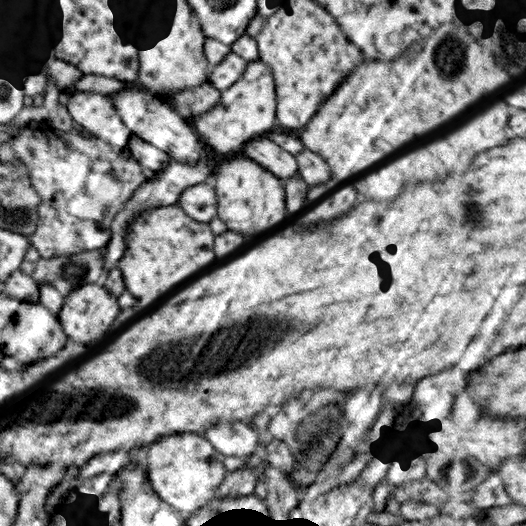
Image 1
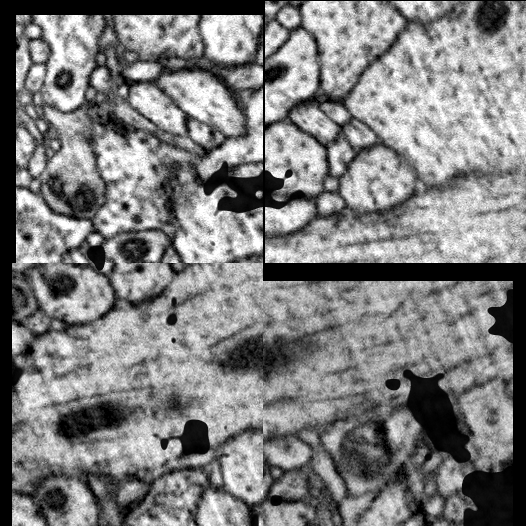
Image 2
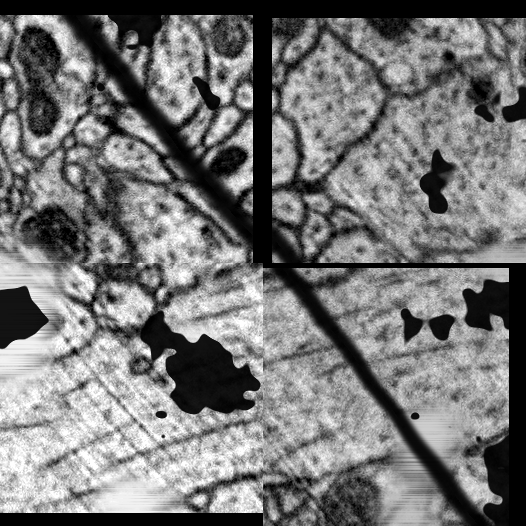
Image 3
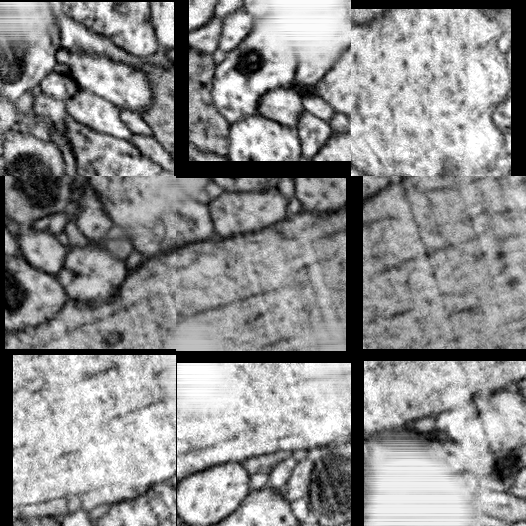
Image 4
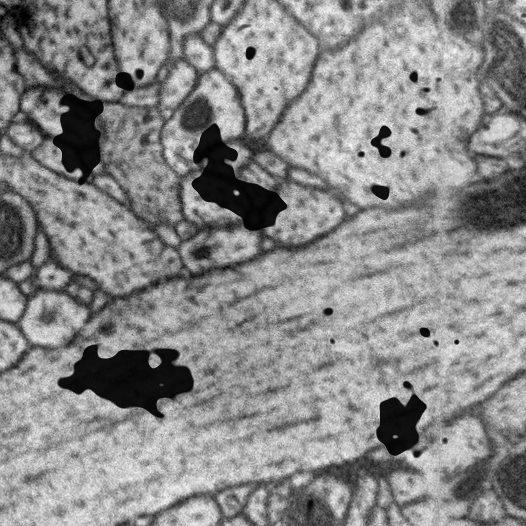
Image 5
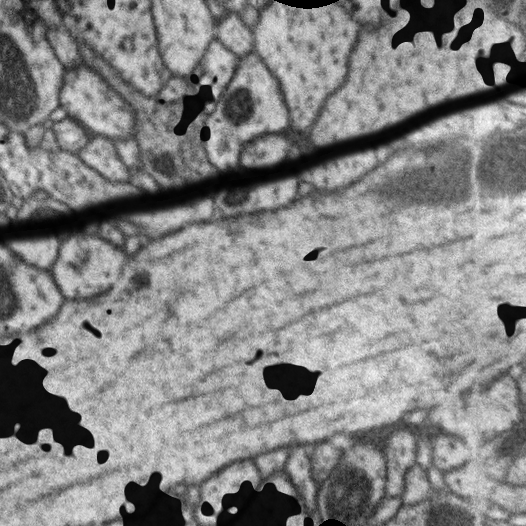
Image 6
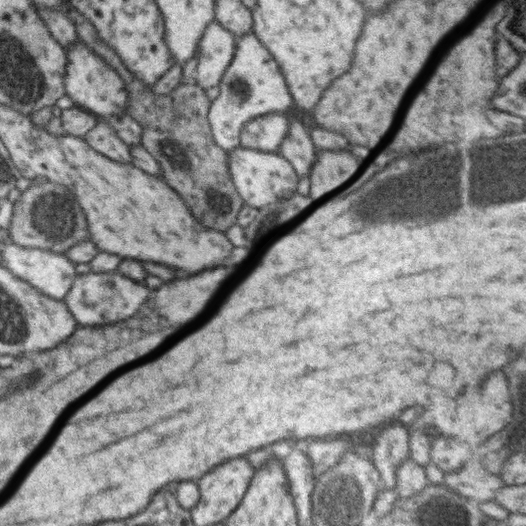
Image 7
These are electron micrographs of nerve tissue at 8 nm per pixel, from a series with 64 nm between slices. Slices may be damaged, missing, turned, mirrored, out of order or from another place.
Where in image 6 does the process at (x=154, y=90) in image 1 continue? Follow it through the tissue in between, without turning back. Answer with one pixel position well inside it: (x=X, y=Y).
(x=184, y=26)

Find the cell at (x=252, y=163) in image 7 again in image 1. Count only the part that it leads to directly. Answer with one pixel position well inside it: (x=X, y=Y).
(x=248, y=201)

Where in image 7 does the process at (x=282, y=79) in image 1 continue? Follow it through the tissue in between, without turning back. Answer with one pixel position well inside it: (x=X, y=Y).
(x=306, y=21)

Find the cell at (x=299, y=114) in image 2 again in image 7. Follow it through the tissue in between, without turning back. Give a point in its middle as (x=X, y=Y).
(x=265, y=133)

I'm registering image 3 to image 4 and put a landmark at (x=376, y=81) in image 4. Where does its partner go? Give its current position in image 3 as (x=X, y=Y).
(x=416, y=146)

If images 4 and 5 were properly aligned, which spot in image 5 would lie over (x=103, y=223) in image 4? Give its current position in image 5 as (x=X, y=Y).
(x=62, y=272)

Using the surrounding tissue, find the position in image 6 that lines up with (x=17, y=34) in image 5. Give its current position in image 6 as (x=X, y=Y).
(x=55, y=22)

